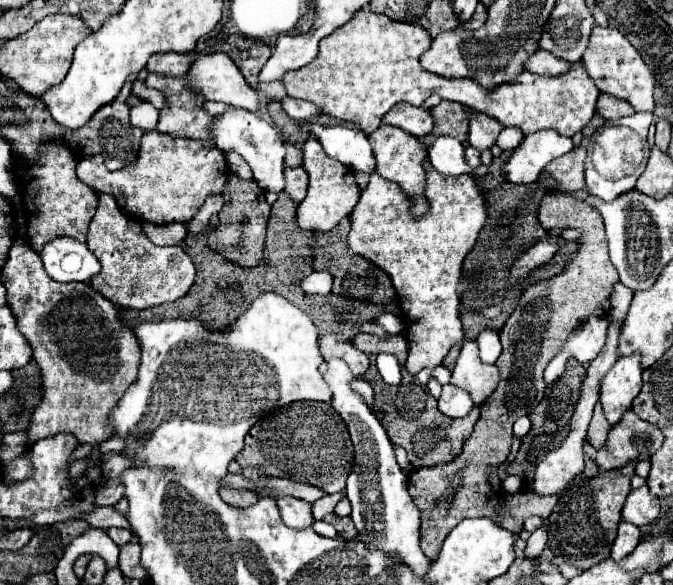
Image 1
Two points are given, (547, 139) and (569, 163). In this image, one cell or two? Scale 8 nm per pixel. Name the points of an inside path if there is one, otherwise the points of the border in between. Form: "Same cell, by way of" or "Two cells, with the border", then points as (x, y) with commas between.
Two cells, with the border (556, 190), (556, 181), (553, 181), (549, 175), (542, 176), (542, 170), (552, 160), (564, 156), (564, 154), (573, 150), (575, 146)

